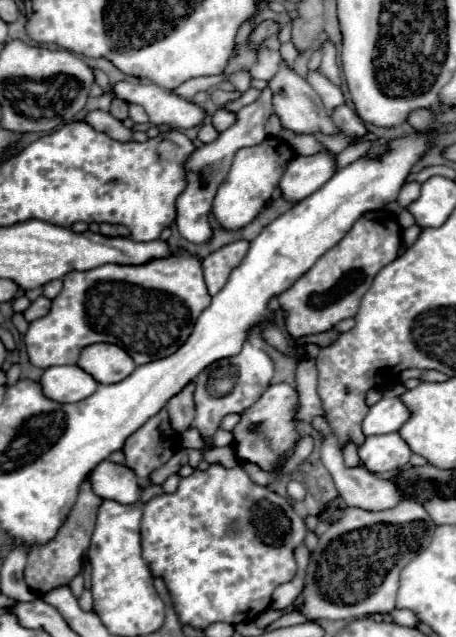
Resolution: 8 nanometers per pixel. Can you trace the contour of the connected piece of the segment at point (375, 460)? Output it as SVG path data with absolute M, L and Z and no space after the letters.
M393 432L367 436L363 446L359 446L359 458L369 472L387 472L403 468L411 458L411 450L399 432Z

